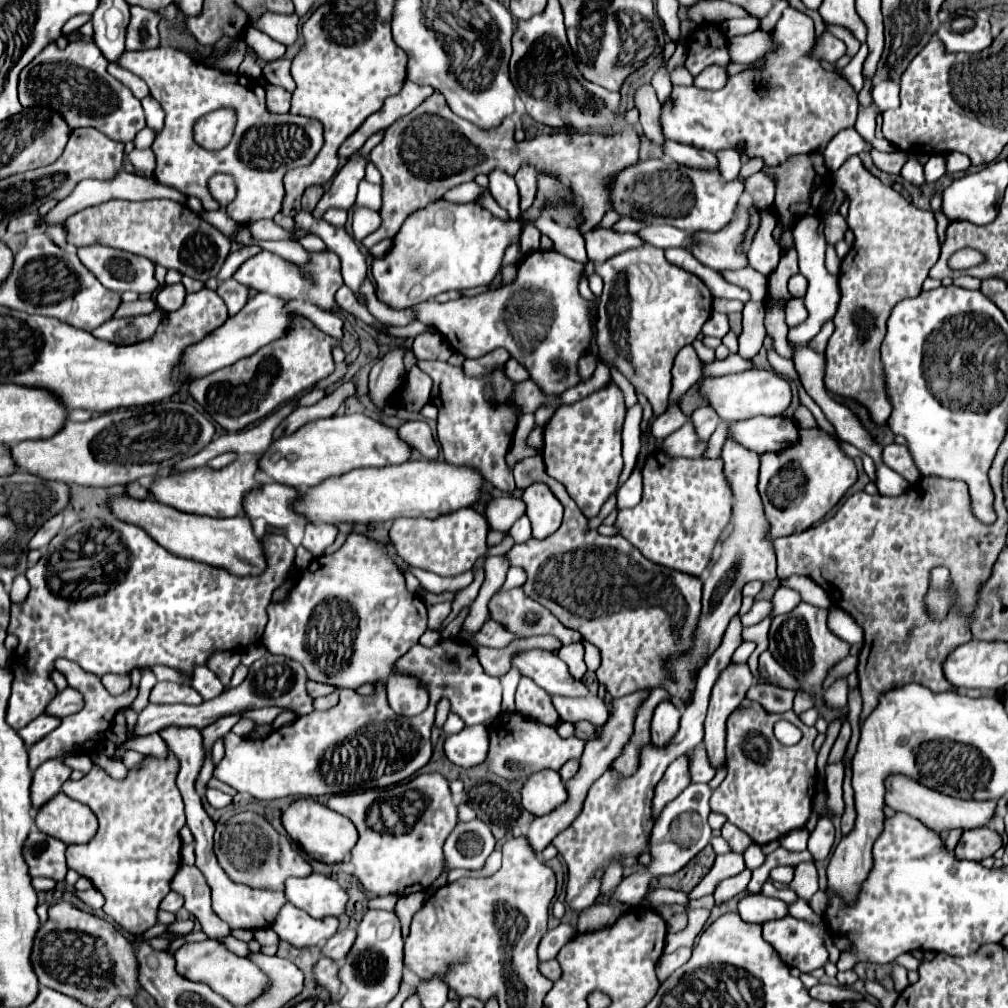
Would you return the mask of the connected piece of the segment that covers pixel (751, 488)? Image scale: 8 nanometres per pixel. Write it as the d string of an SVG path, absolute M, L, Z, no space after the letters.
M725 441L723 447L723 473L725 479L733 491L733 519L731 519L731 531L723 541L723 549L719 559L713 563L709 577L703 581L703 613L699 619L699 627L693 637L693 649L689 655L679 657L677 661L669 661L669 671L679 683L687 683L693 669L707 663L713 647L721 643L721 635L725 633L725 627L729 625L729 619L739 613L741 607L741 589L745 583L759 579L759 581L773 581L777 579L775 573L775 551L773 551L773 539L769 537L769 521L763 515L763 503L757 491L759 481L759 455L755 451L747 451L745 447L739 447L739 443Z

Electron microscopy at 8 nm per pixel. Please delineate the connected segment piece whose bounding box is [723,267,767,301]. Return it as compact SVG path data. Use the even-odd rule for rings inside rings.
M751 267L739 271L723 271L723 277L729 283L747 289L751 295L750 300L763 301L767 296L767 278Z

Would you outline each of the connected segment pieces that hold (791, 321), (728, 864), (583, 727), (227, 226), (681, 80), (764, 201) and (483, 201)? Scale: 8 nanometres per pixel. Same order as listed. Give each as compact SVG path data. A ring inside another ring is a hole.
M801 299L789 301L789 305L785 307L785 323L787 323L787 327L795 327L795 325L803 323L803 319L805 319L805 315L807 315L807 311L805 311L803 307L805 307L805 305L803 305Z
M727 853L727 855L717 855L715 859L715 865L713 869L709 871L709 875L705 875L705 879L689 893L689 899L699 899L703 895L711 895L715 891L715 887L731 877L731 875L737 875L745 869L745 863L743 863L743 855L737 855L737 853Z
M579 721L579 723L573 723L573 727L575 727L575 737L579 737L579 739L585 739L585 741L589 741L589 739L597 739L597 727L593 725L593 723L587 723L587 721Z
M221 207L221 209L217 209L217 211L205 211L203 215L201 215L205 221L209 221L209 223L213 223L221 233L225 233L225 235L235 235L243 225L239 223L239 221L231 221L231 217L225 213L225 209Z
M682 65L671 73L671 83L673 85L691 85L693 83L693 77L691 77L685 66Z
M759 171L745 179L745 193L753 199L753 203L759 207L759 211L763 211L773 205L775 183L767 175L761 175L761 171Z
M483 191L483 197L479 197L477 203L479 203L481 207L485 207L489 213L493 213L495 217L499 217L499 219L509 219L509 215L505 215L505 213L501 211L501 207L497 207L497 203L495 203L495 199L489 195L489 191Z

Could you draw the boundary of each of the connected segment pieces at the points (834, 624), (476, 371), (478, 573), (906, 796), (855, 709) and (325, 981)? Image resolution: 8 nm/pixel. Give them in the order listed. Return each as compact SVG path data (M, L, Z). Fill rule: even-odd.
M839 607L829 609L829 631L847 643L863 641L861 627L857 627L857 623L853 623L853 619L849 619L849 615L845 615Z
M497 349L497 351L489 353L489 355L485 355L485 357L479 357L479 359L465 359L463 369L465 369L465 373L469 377L473 377L473 375L479 375L481 377L481 375L487 375L487 373L495 371L495 367L503 365L507 359L509 359L507 351Z
M481 557L481 559L475 561L475 565L473 565L473 573L475 573L475 575L473 575L471 585L465 587L465 589L461 589L461 591L457 593L457 599L452 603L451 613L448 615L447 619L445 619L438 632L441 632L454 620L462 609L469 607L469 605L475 601L475 597L477 597L477 593L479 593L479 587L481 587L481 583L483 583L483 563L485 563L485 557Z
M889 775L885 779L885 803L895 809L895 811L905 811L907 815L913 815L917 819L921 819L927 827L939 831L939 833L947 833L949 829L973 829L973 827L985 827L989 823L989 819L995 813L995 801L965 801L965 799L957 799L957 797L949 797L943 795L939 791L933 791L925 785L921 785L919 781L905 777L905 775Z
M858 688L849 692L847 705L849 707L847 720L851 725L852 735L848 743L846 753L842 759L844 765L851 764L860 738L859 716L862 711L862 699Z
M321 957L321 959L315 963L315 967L313 967L315 983L329 991L329 1001L331 1001L331 1003L337 1001L337 995L339 995L339 991L341 991L341 989L339 989L341 983L339 983L339 979L337 979L337 967L339 967L337 963L333 963L331 959L325 959L325 957Z

